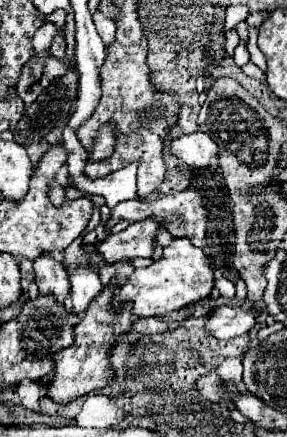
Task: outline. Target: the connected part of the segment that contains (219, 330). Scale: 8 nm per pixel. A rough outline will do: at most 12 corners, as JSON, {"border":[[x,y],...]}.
{"border":[[218,306],[206,330],[218,340],[250,332],[256,310]]}

